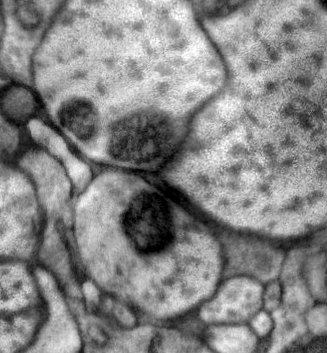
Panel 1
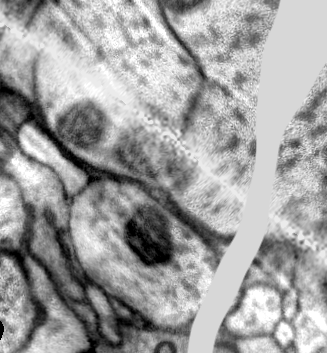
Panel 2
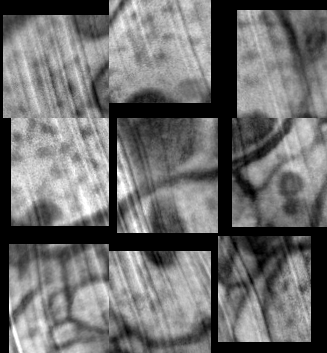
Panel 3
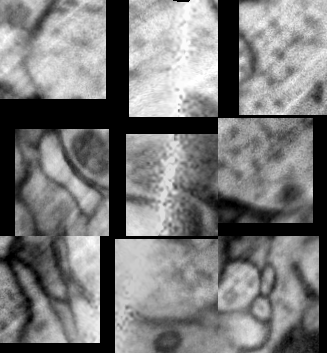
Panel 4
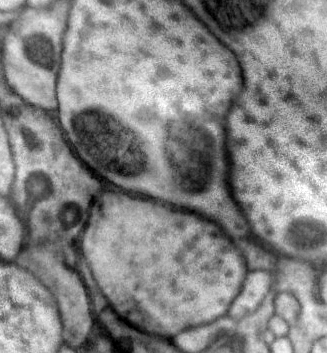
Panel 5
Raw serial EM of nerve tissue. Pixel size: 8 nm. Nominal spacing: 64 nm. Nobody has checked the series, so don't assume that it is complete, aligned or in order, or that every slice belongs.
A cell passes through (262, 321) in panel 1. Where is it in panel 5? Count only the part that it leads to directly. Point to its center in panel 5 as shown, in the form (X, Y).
(278, 326)

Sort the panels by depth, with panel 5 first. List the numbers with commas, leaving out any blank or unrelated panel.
5, 3, 4, 2, 1

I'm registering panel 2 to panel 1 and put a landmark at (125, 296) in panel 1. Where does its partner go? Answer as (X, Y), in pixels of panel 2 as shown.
(137, 301)

